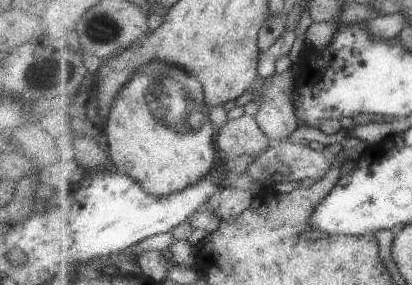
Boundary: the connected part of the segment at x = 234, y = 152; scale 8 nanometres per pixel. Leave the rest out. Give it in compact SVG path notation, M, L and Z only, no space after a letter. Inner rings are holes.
M256 115L231 119L219 130L217 143L223 158L261 155L272 144L272 138L262 129Z

